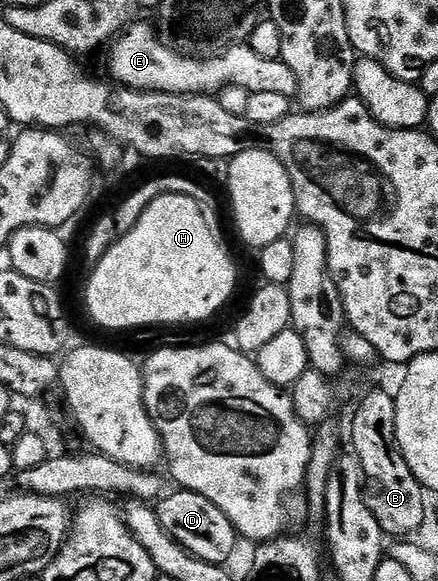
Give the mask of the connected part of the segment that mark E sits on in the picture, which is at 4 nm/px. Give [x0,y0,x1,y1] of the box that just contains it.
[108,20,296,98]

